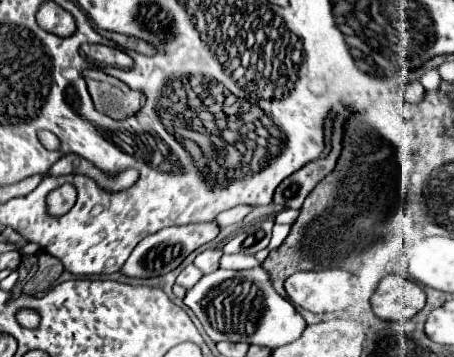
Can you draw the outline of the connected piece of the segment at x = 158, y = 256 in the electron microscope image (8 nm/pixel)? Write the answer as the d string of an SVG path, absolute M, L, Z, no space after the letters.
M195 223L195 225L183 225L183 227L167 227L161 229L153 235L147 235L139 245L133 249L131 257L125 261L121 267L121 273L127 277L135 279L149 279L149 277L159 277L183 263L183 259L193 253L197 247L213 241L219 235L219 227L215 223Z

